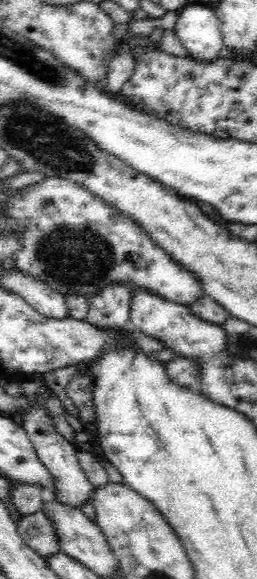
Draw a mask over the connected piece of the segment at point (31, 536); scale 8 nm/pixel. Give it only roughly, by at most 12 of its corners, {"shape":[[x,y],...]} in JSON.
{"shape":[[42,510],[21,515],[25,545],[38,556],[60,551],[53,522]]}

